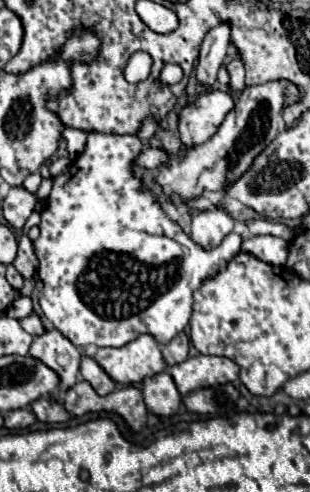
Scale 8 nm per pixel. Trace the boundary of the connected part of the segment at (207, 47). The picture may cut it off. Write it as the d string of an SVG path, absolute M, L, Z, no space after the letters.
M219 24L211 28L201 44L201 56L197 66L197 80L203 86L211 86L217 80L217 70L225 60L227 48L231 44L231 28L229 24Z

